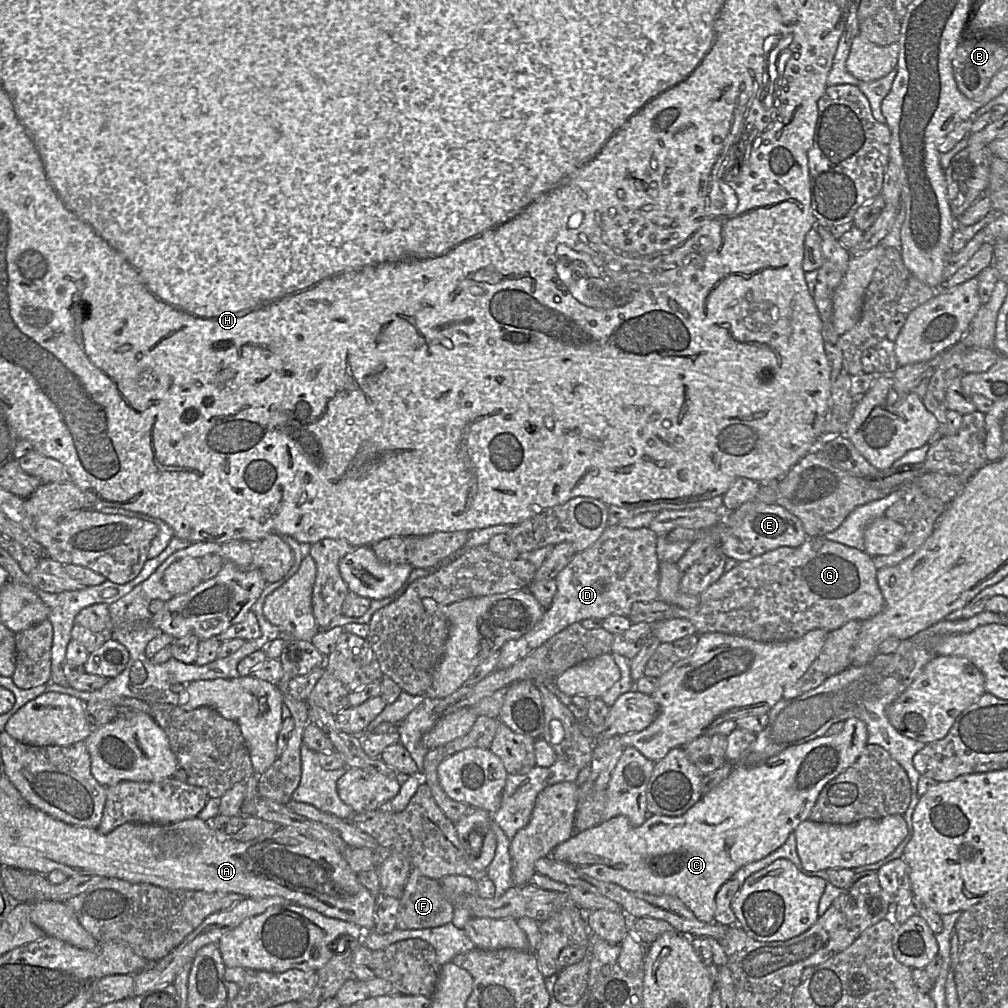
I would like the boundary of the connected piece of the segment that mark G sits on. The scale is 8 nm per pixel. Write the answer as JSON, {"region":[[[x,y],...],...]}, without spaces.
{"region":[[[823,536],[807,538],[800,546],[796,547],[780,547],[771,550],[762,555],[756,556],[746,561],[735,564],[730,570],[726,571],[721,578],[711,584],[706,590],[699,595],[699,603],[696,607],[684,609],[680,606],[669,604],[660,599],[655,599],[650,602],[636,602],[631,606],[630,612],[627,615],[631,624],[639,622],[653,623],[669,618],[686,618],[695,626],[698,634],[720,632],[734,636],[746,637],[761,642],[782,642],[794,640],[802,637],[807,632],[814,629],[823,629],[827,632],[832,632],[849,621],[865,621],[884,609],[884,598],[877,583],[877,568],[873,564],[873,558],[863,550],[852,548],[841,543],[831,541]]]}

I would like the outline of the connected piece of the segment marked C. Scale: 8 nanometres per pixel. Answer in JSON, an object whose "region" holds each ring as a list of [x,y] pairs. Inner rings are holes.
{"region":[[[849,718],[843,722],[844,727],[840,733],[833,736],[824,735],[814,740],[807,741],[804,744],[791,746],[760,764],[746,766],[734,763],[729,776],[715,788],[703,794],[702,797],[682,815],[649,815],[646,821],[638,827],[632,826],[627,817],[618,815],[584,831],[575,832],[575,834],[573,834],[568,840],[559,844],[551,852],[549,857],[556,861],[574,866],[591,878],[603,882],[618,884],[629,891],[649,893],[653,895],[675,896],[694,913],[698,920],[710,923],[714,920],[714,913],[716,908],[715,897],[719,888],[726,881],[731,879],[734,873],[741,867],[764,858],[782,846],[787,840],[788,836],[793,831],[795,831],[798,825],[809,818],[811,810],[815,805],[817,798],[824,786],[840,773],[849,768],[859,758],[865,747],[868,745],[868,732],[865,722],[857,718]]]}

